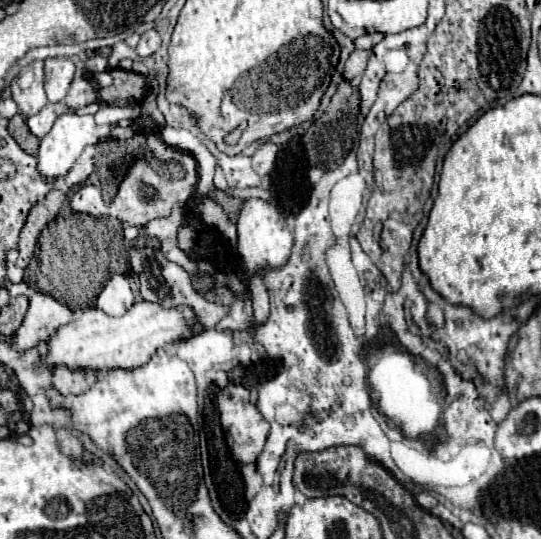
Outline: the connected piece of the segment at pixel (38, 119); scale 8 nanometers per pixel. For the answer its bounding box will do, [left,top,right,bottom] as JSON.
[26,103,68,139]

